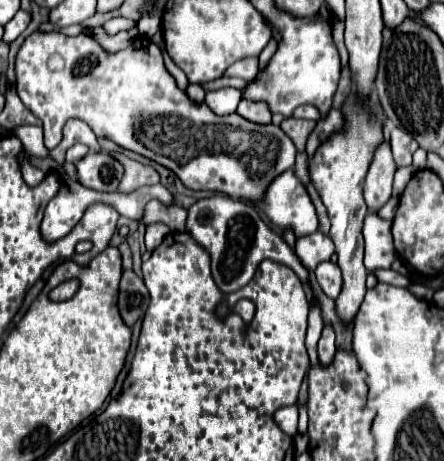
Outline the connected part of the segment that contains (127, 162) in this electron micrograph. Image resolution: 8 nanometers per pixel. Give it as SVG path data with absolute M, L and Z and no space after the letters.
M111 153L115 159L121 161L125 173L123 173L123 179L119 183L119 191L121 193L129 193L129 189L137 189L137 187L143 187L143 185L155 185L159 183L159 173L153 169L153 167L147 167L147 165L141 165L125 155L115 155Z

